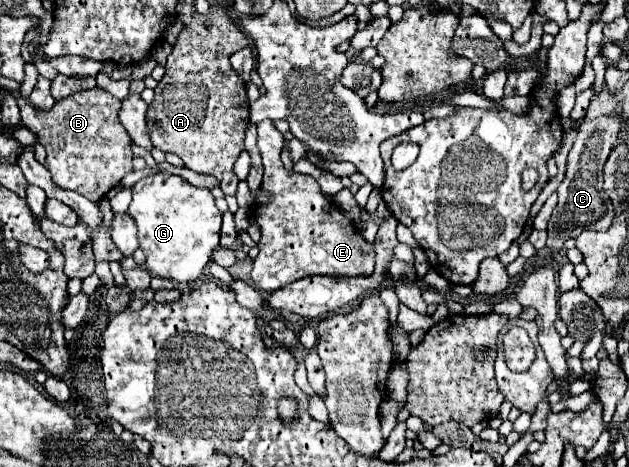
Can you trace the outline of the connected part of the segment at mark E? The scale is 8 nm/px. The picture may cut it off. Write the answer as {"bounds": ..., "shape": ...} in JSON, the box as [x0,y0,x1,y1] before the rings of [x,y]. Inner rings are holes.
{"bounds":[251,120,375,292],"shape":[[[263,120],[261,124],[257,124],[257,134],[259,134],[257,144],[259,144],[259,150],[263,156],[263,170],[265,170],[261,188],[271,192],[273,200],[271,200],[271,204],[259,204],[253,210],[255,220],[263,232],[263,236],[259,240],[259,256],[255,258],[253,272],[251,272],[251,280],[253,280],[255,288],[265,290],[265,292],[275,292],[295,280],[315,276],[315,274],[321,274],[321,276],[369,276],[375,268],[373,246],[359,236],[353,222],[349,218],[345,218],[343,212],[335,204],[331,204],[323,198],[323,192],[315,178],[285,170],[285,166],[281,162],[281,150],[285,146],[285,140],[283,140],[283,134],[275,128],[273,120]]]}

